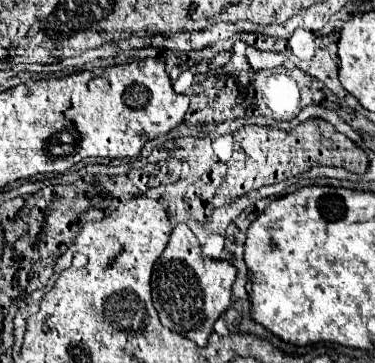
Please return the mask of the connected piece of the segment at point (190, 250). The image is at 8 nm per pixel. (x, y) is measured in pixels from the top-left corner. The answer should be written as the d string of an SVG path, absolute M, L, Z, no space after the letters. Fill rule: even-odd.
M175 223L171 239L155 263L153 269L153 303L161 317L161 323L191 339L199 347L207 345L207 339L213 331L213 323L227 311L231 305L233 283L237 271L229 261L209 259L201 251L201 243L185 223Z

